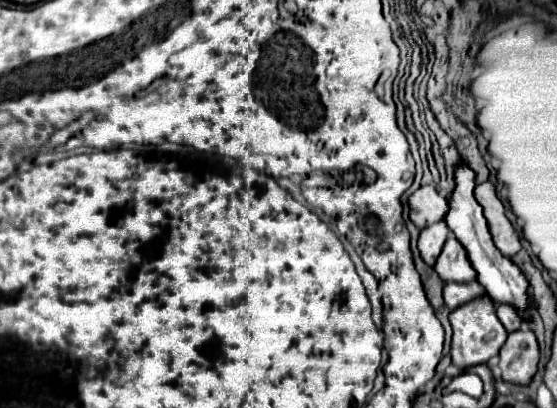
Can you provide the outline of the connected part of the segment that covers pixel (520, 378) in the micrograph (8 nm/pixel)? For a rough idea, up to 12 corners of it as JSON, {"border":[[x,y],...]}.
{"border":[[532,329],[508,335],[500,349],[506,383],[530,385],[540,347]]}

